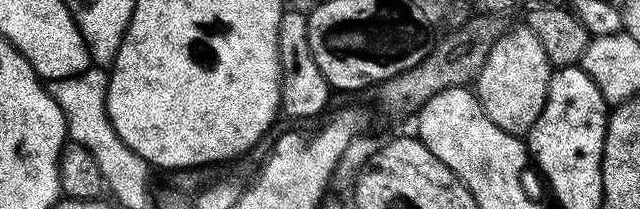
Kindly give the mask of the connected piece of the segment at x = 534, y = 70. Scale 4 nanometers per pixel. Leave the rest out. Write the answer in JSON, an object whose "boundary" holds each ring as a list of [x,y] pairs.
{"boundary":[[[519,26],[512,32],[504,31],[495,41],[493,50],[489,50],[489,58],[485,58],[481,74],[473,81],[473,91],[493,123],[509,134],[522,137],[530,133],[537,118],[541,118],[552,71],[553,66],[537,34],[525,26]]]}

